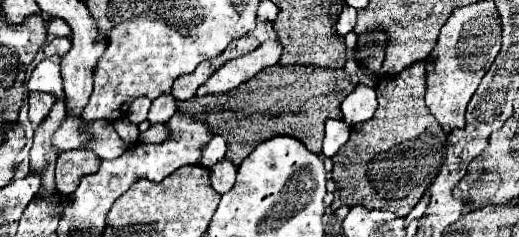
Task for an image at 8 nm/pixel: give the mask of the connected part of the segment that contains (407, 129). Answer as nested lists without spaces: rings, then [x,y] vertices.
[[[414,62],[400,74],[378,80],[378,110],[374,118],[354,126],[350,140],[332,156],[332,180],[336,182],[332,210],[344,204],[350,208],[362,204],[370,210],[378,208],[406,216],[420,202],[446,152],[446,134],[424,104],[424,84],[424,62]]]

